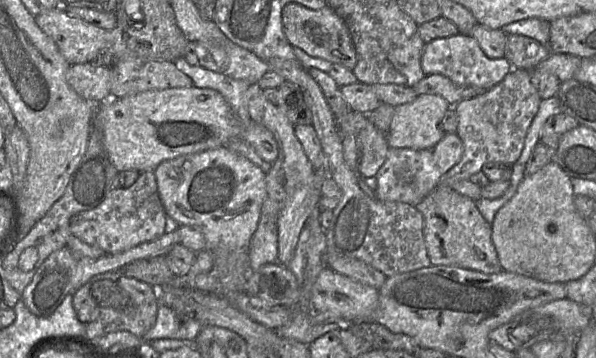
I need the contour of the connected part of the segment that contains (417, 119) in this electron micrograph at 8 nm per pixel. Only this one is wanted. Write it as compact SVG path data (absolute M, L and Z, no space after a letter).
M422 94L413 101L395 107L394 115L386 133L386 141L390 148L410 148L423 150L434 147L445 135L442 119L452 106L441 96Z

